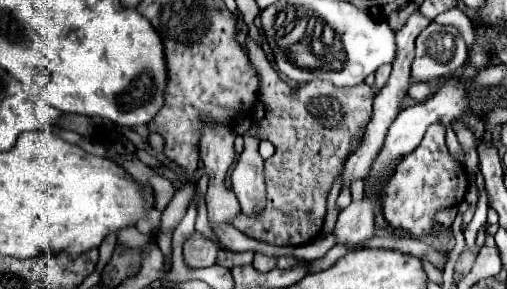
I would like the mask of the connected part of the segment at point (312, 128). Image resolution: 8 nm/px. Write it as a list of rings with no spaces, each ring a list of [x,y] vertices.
[[[248,38],[246,48],[252,66],[260,74],[260,102],[270,106],[270,112],[262,120],[254,120],[250,130],[254,130],[260,140],[270,140],[276,152],[264,166],[268,190],[266,208],[256,216],[236,216],[232,226],[246,236],[268,244],[304,246],[320,236],[326,216],[328,182],[320,182],[320,178],[338,178],[348,156],[356,152],[372,118],[372,102],[378,90],[384,88],[392,66],[384,64],[376,70],[374,86],[362,82],[362,86],[338,88],[332,86],[332,82],[312,80],[294,90],[278,76],[256,42]]]

